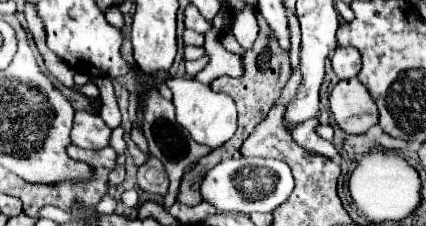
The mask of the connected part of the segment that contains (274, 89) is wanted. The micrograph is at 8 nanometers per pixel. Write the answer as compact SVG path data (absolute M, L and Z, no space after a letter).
M261 16L261 22L259 22L259 40L255 40L255 44L253 44L249 50L245 50L243 46L239 46L239 42L235 40L231 28L223 28L223 30L219 32L219 40L221 40L221 44L223 44L225 50L239 54L241 60L243 60L243 76L241 76L241 78L231 78L231 82L227 82L227 76L219 76L219 78L215 78L215 80L211 82L211 88L213 88L215 92L225 92L225 94L229 94L229 96L235 100L237 112L239 112L237 132L235 132L235 136L233 136L229 142L225 142L223 146L215 148L215 150L209 152L207 156L203 156L203 158L195 164L193 170L189 170L189 172L183 174L183 180L181 180L181 186L179 186L179 194L177 194L177 202L187 204L187 206L195 206L195 204L201 202L201 200L199 200L199 176L203 178L205 172L207 172L207 168L213 168L217 162L231 158L231 156L241 148L243 140L245 140L245 138L255 130L255 126L269 114L271 106L273 106L275 100L279 98L281 88L285 86L285 82L287 82L289 74L291 74L289 56L279 48L277 40L275 40L275 34L269 30L269 26L267 26L267 22L263 20L263 16Z

